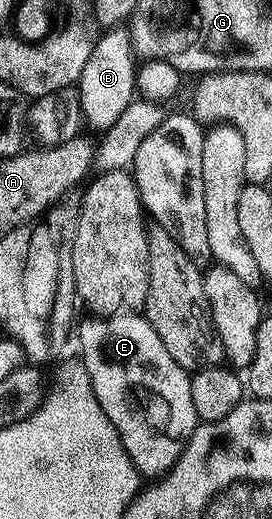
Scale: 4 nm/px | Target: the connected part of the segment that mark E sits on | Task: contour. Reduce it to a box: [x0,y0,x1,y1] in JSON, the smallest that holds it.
[80,312,198,479]

